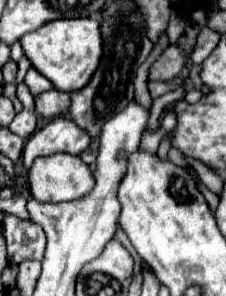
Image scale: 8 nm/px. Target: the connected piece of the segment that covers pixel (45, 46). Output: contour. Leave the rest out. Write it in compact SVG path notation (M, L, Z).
M71 18L71 20L51 20L39 30L29 32L21 38L25 56L31 60L31 66L41 72L57 90L75 92L89 82L91 74L99 66L103 54L99 22L93 18Z

